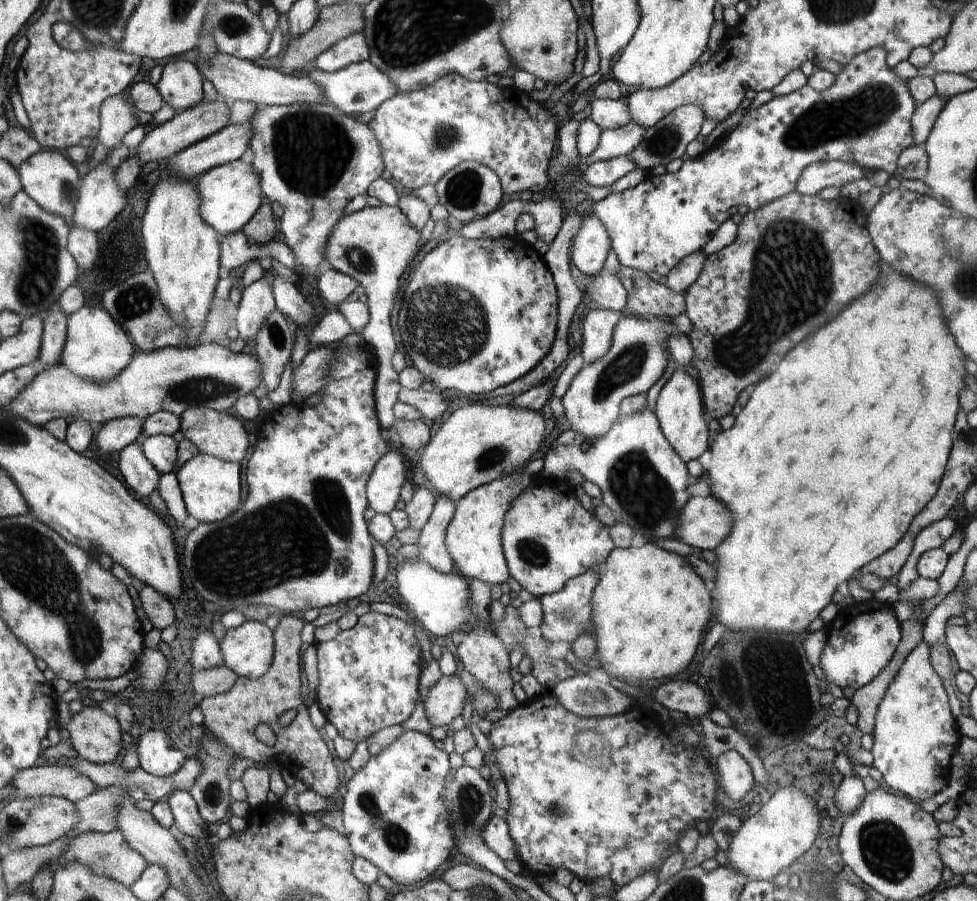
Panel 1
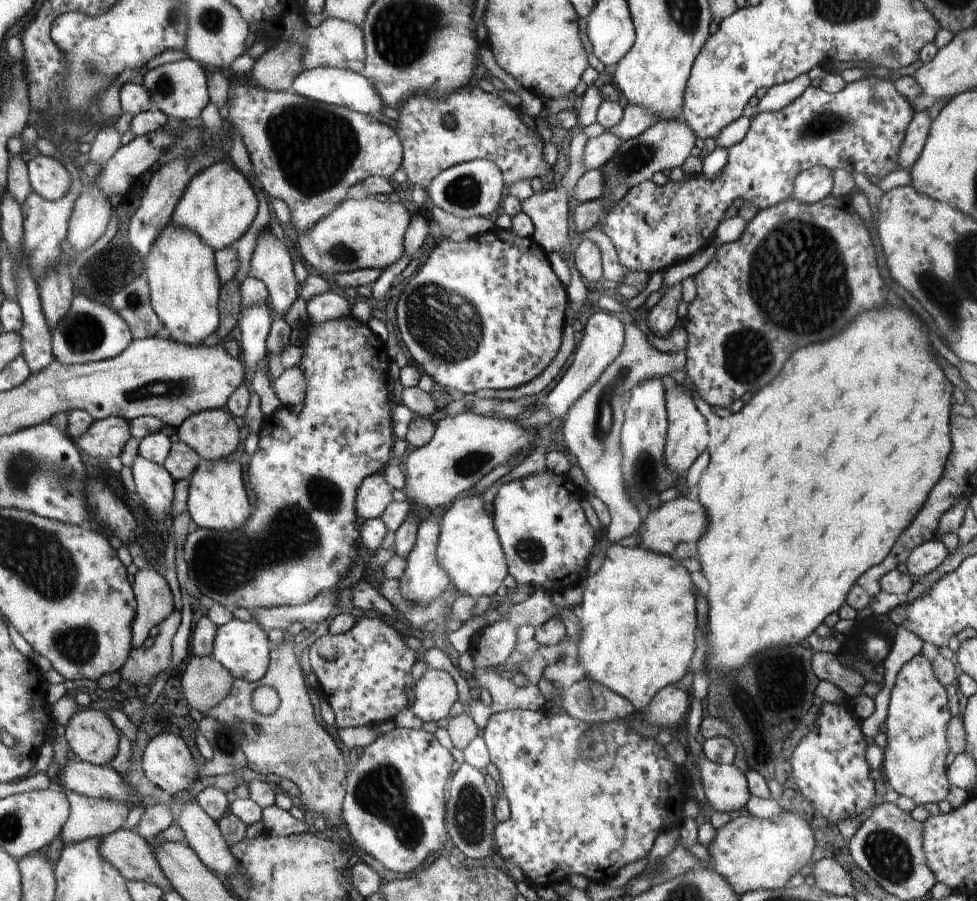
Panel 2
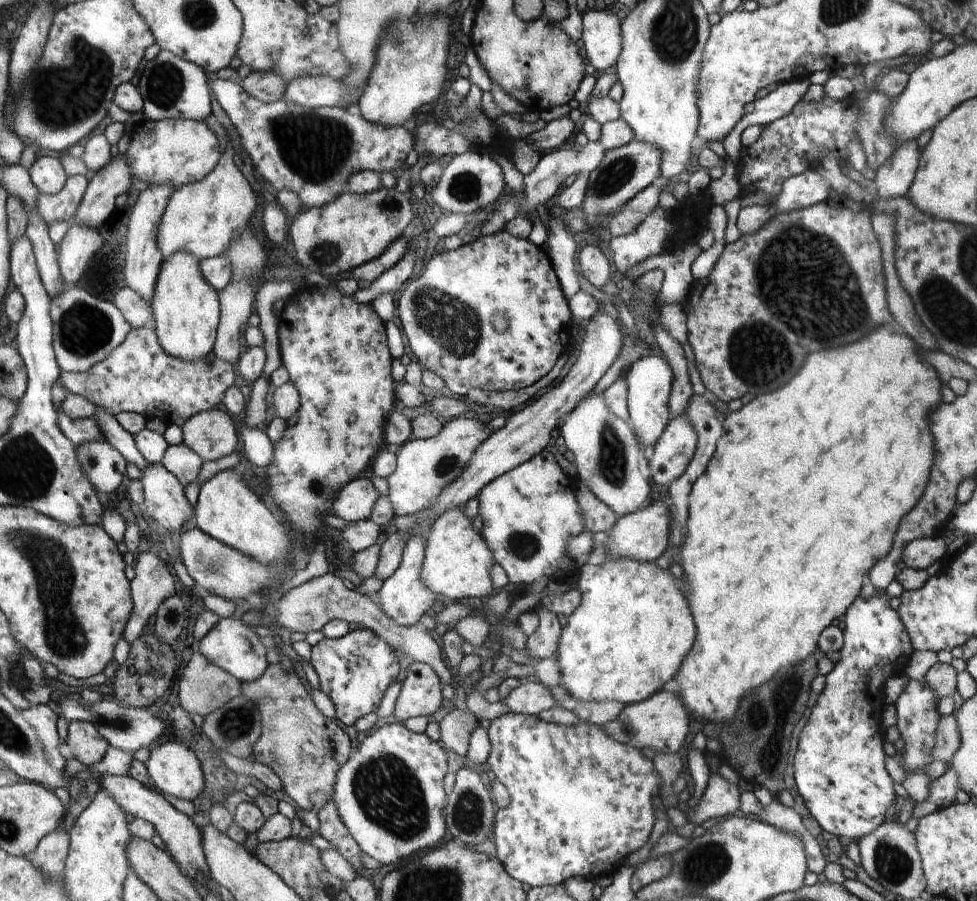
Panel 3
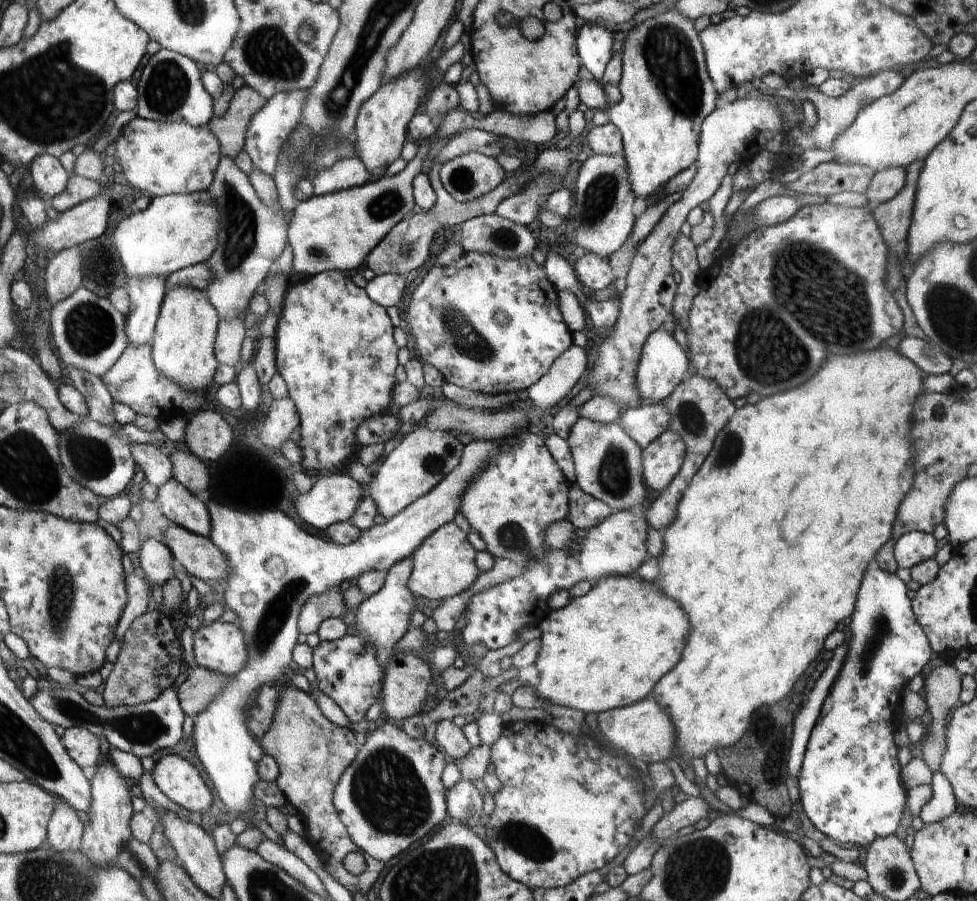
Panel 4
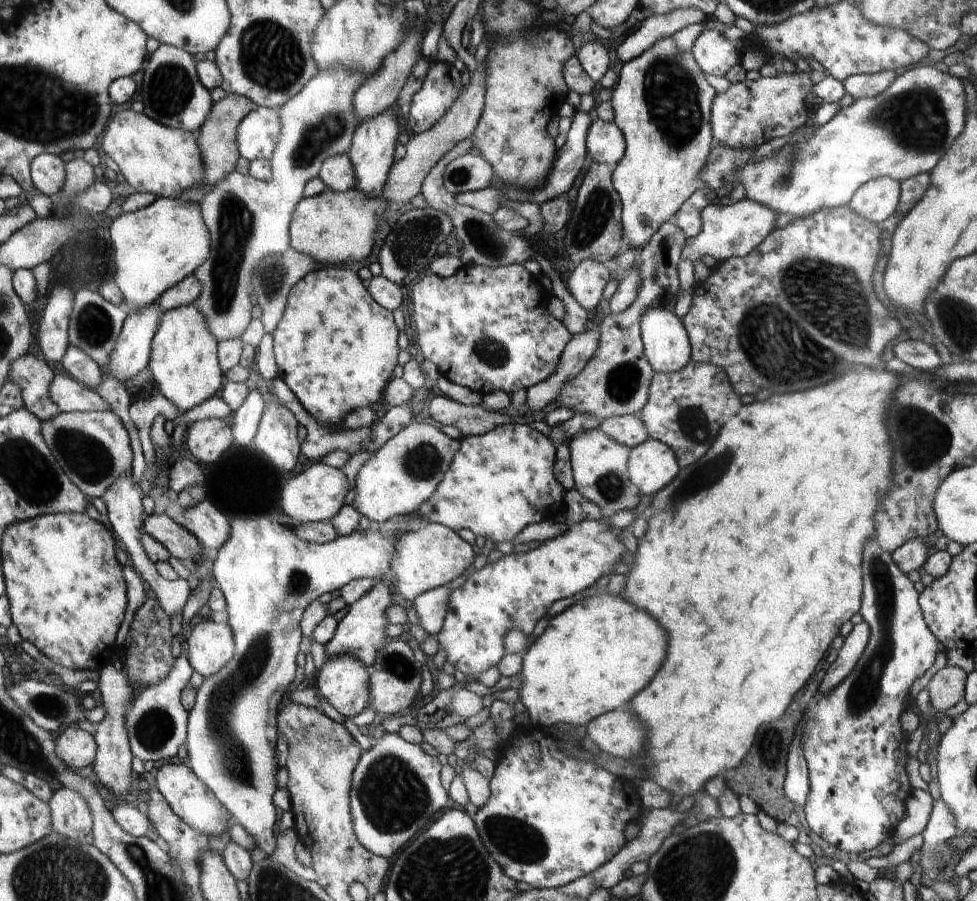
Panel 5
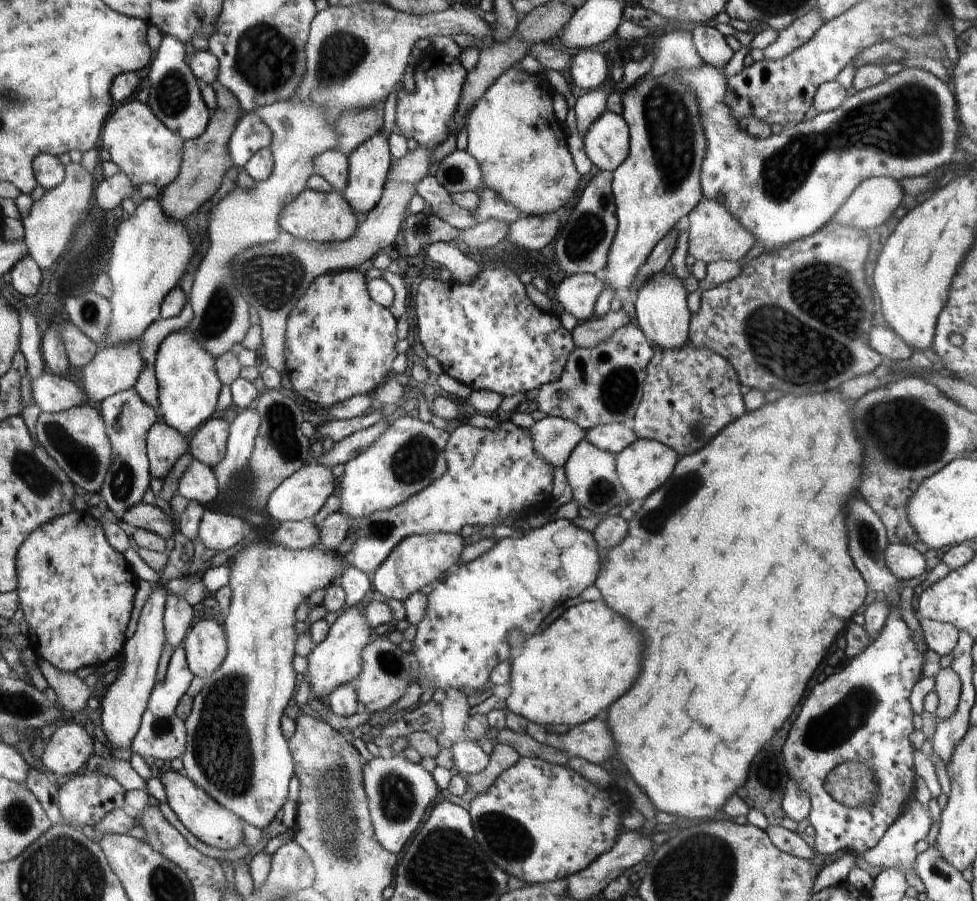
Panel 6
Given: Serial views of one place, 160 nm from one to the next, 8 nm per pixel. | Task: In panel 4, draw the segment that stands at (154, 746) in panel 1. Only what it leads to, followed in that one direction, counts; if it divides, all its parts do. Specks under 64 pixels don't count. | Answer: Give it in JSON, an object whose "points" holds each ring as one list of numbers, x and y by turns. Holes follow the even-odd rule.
{"points":[[163,755,151,775,156,786,177,805,201,813,212,808,214,799,198,769,181,755]]}

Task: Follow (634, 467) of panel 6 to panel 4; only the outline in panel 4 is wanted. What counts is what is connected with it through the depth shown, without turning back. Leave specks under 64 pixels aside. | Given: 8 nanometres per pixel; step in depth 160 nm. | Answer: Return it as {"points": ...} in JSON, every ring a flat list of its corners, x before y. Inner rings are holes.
{"points":[[672,429,655,438,642,453,645,486,663,492,680,472,685,450,684,441]]}

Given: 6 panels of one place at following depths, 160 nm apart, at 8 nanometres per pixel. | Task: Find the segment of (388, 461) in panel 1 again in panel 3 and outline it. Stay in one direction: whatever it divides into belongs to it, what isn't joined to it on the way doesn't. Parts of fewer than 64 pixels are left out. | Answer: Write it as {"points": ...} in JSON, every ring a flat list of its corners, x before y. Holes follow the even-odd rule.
{"points":[[368,475,357,478,339,491,333,505,334,515,348,522,370,519,378,498,379,493]]}

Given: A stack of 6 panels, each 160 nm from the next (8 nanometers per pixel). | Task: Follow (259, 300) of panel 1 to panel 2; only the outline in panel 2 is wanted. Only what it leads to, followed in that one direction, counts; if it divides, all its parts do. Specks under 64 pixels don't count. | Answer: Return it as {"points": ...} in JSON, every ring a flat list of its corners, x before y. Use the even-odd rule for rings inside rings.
{"points":[[268,302,264,304,252,304,241,310,238,325,242,331,239,345,244,358,242,362,246,369,256,368,259,362,266,357,267,338,271,330,271,310]]}

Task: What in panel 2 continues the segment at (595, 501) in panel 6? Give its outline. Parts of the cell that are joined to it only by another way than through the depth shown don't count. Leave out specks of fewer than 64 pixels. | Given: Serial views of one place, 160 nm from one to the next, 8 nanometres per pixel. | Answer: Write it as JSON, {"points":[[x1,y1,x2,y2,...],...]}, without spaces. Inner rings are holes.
{"points":[[635,323,625,324,625,339,621,353,600,374,600,378,570,406,563,418,563,436,566,448,588,481,595,496,608,507,611,521,605,532,612,543,628,538,641,528,641,516,626,494,625,476,621,469,622,453,620,435,625,411,623,392,632,390,639,383,661,379,685,368,686,353,663,353,655,349,648,337]]}

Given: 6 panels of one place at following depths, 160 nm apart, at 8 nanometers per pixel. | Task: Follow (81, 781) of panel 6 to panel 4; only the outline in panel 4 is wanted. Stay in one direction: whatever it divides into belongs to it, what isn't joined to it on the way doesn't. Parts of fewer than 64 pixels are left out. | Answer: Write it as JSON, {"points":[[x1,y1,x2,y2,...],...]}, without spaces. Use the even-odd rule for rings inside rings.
{"points":[[67,803,58,804,48,824,48,846,59,853,78,850,85,824]]}

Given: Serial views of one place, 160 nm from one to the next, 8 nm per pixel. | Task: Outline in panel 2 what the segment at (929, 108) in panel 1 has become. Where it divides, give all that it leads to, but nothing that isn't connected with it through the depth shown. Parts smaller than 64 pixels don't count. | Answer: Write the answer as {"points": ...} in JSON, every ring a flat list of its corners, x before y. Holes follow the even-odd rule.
{"points":[[927,109,915,110,897,154,899,158,898,169,910,169,916,162,927,141,930,127,931,118]]}

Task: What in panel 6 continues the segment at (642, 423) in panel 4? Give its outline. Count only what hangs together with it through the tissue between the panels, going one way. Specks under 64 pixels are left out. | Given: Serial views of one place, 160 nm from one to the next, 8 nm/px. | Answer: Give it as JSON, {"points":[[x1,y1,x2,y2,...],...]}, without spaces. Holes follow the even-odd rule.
{"points":[[627,423,597,425,586,432,586,442,596,446,598,450,606,450,614,456,636,440,636,434,630,430]]}

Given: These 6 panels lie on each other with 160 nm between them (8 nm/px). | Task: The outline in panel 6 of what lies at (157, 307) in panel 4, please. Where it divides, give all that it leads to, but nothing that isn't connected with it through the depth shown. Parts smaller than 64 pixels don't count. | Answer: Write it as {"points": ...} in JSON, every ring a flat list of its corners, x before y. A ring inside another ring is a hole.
{"points":[[130,342,126,346,114,346,108,344,106,347,98,348,97,354,82,368,82,382,84,382,84,393,89,403,98,405,106,398,113,396,122,390,130,389,136,385,140,372,146,361,140,355,139,342]]}

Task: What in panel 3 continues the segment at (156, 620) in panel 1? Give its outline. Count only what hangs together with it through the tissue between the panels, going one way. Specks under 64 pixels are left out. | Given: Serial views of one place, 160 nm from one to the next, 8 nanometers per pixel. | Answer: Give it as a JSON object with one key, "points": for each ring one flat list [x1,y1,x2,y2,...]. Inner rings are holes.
{"points":[[145,551,140,552,135,559,133,568,136,571,136,576,131,581,133,583,134,611,128,625,125,627,124,633,124,640,129,644,141,638,150,617,156,615,164,600,176,594,177,588,174,576,170,574,167,568,168,564,161,560,161,555]]}

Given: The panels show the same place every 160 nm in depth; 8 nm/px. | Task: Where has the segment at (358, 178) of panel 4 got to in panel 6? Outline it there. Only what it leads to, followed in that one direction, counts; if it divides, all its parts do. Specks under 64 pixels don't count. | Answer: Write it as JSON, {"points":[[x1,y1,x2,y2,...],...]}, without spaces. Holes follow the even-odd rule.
{"points":[[336,149,328,150,326,153,318,154,314,158,316,174,322,176,328,184,341,194,349,186,349,158]]}

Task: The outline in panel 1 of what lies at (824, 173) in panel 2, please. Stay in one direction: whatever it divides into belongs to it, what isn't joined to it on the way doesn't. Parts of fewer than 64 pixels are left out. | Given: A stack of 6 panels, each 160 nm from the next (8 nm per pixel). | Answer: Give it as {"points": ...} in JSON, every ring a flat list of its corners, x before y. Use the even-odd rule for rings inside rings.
{"points":[[820,161,808,165,798,177,795,190,801,195,817,195,827,186,841,186,866,177,860,165,844,161]]}

